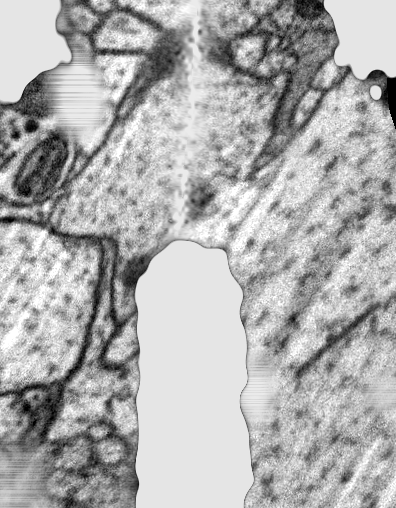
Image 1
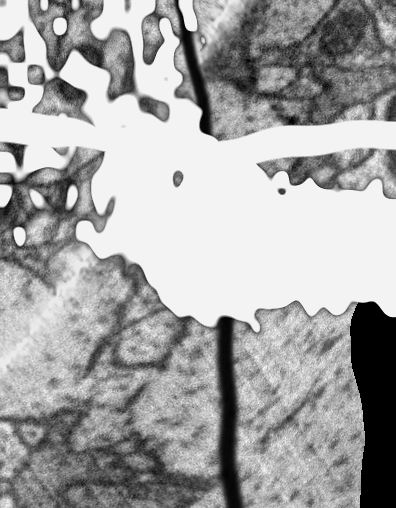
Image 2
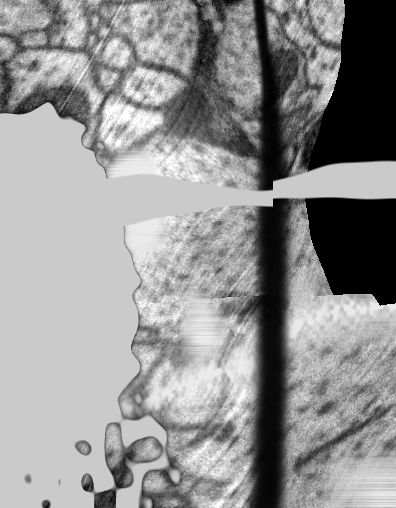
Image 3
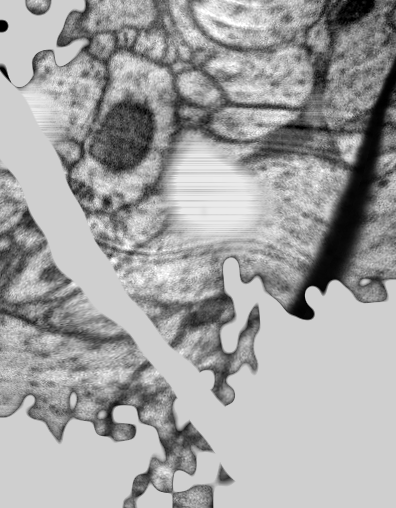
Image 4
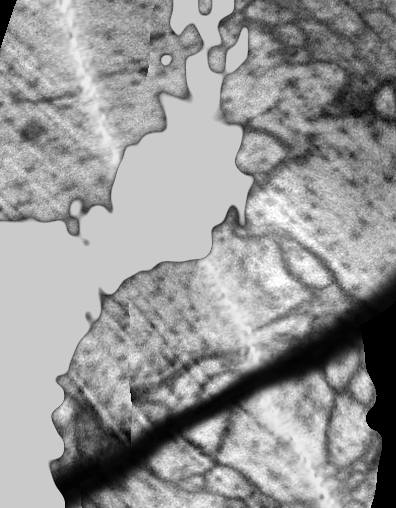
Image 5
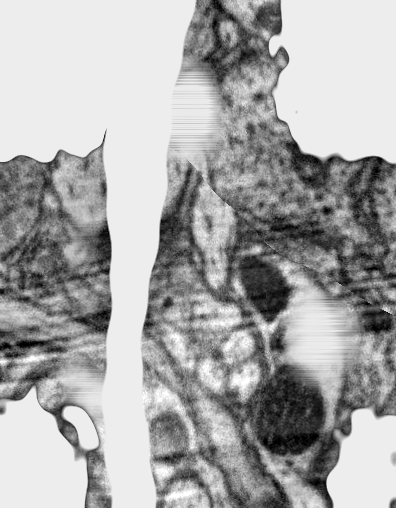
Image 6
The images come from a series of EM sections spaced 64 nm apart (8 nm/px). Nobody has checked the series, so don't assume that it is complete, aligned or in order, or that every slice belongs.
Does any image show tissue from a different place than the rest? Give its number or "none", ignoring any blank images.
6

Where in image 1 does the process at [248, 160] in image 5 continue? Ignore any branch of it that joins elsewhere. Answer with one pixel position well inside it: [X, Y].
[125, 343]

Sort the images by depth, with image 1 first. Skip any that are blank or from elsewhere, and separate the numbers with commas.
1, 3, 4, 2, 5

